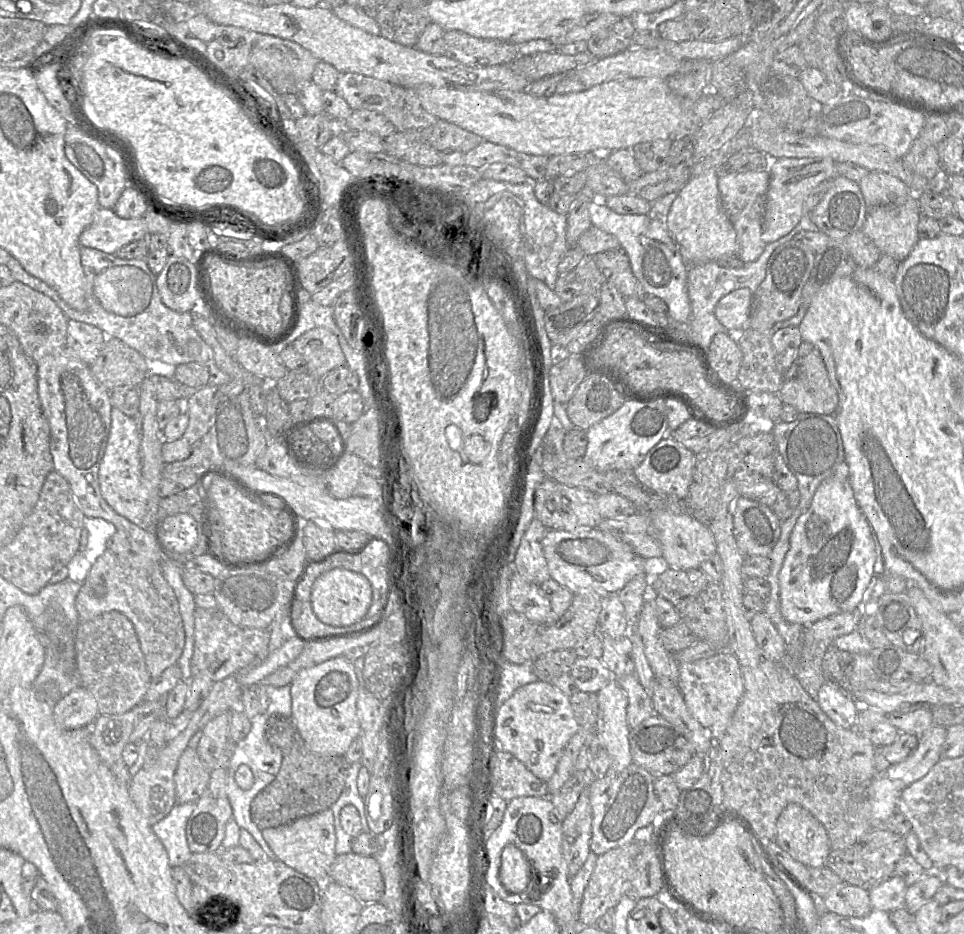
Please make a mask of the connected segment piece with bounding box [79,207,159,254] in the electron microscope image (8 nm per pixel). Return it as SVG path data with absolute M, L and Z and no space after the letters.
M98 208L95 212L94 219L91 224L86 227L79 237L79 243L82 247L94 248L99 251L102 251L107 254L115 254L120 248L123 246L139 240L139 239L147 239L148 242L148 234L159 234L159 233L149 233L149 229L143 217L137 218L120 218L117 216L113 209L106 208Z

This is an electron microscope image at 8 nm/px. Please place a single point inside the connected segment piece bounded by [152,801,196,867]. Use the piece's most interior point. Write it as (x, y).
(171, 830)

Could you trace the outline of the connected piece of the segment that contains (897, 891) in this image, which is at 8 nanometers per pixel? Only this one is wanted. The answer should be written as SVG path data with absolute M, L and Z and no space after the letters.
M894 874L887 881L868 891L872 909L890 913L904 907L907 889L905 881Z

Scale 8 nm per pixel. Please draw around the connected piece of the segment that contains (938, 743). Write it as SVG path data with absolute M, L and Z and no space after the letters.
M931 726L919 736L917 748L903 762L878 775L900 780L905 786L921 779L941 759L946 734L946 727Z

